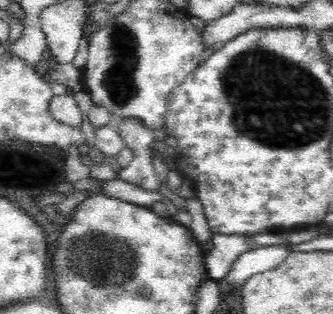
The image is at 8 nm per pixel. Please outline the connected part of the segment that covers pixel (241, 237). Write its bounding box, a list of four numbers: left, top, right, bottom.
[205,229,289,283]

